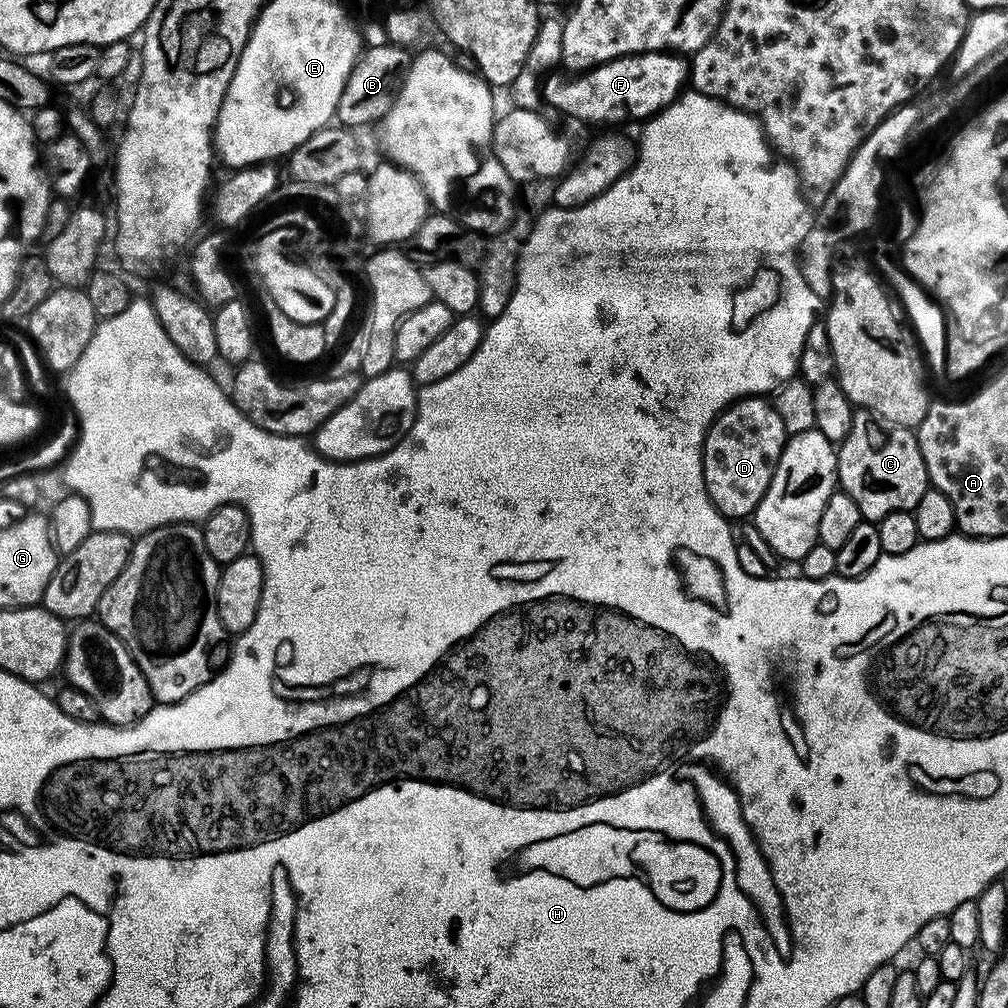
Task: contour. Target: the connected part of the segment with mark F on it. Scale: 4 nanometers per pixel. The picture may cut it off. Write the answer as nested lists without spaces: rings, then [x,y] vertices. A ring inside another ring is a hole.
[[[639,52],[636,56],[624,56],[620,60],[600,64],[591,72],[581,72],[571,78],[556,75],[549,75],[543,85],[542,98],[546,104],[553,104],[558,111],[576,120],[589,120],[592,124],[620,124],[627,116],[644,122],[667,110],[685,91],[690,80],[690,64],[680,54]]]

